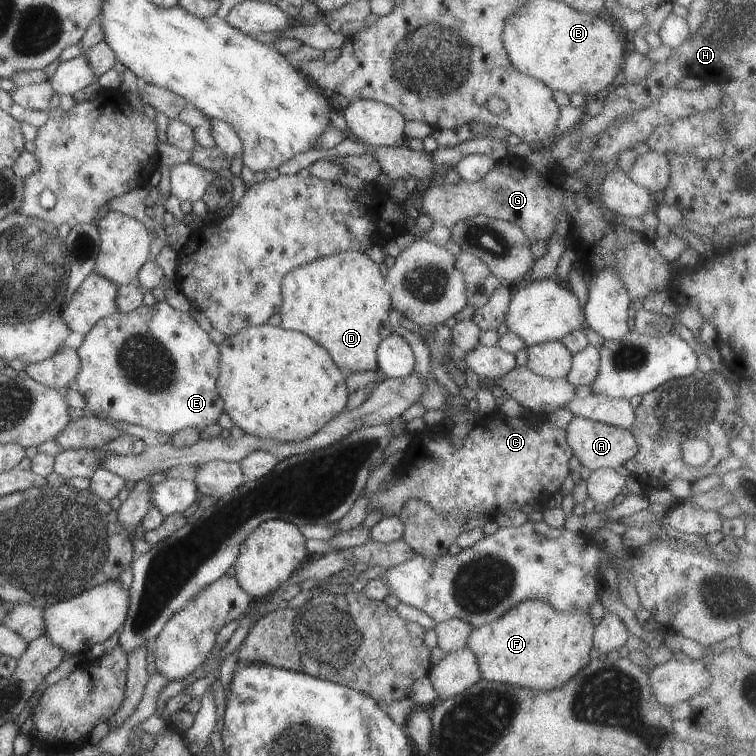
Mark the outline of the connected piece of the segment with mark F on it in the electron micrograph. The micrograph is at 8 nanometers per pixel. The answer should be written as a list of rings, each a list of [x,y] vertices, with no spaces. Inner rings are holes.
[[[525,599],[498,619],[472,628],[466,646],[475,653],[481,679],[548,691],[563,686],[590,661],[593,632],[589,614],[557,612],[543,601]]]

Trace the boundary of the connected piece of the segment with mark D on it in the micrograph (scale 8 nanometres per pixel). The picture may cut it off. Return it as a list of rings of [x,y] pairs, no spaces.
[[[341,251],[316,258],[286,272],[280,280],[282,303],[278,312],[279,327],[303,333],[314,340],[328,352],[345,376],[351,372],[375,370],[378,344],[392,332],[387,320],[387,314],[391,310],[390,296],[385,292],[384,286],[384,275],[380,273],[380,268],[363,251]]]

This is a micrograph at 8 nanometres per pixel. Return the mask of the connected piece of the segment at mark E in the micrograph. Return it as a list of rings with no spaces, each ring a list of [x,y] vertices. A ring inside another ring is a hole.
[[[156,301],[151,306],[141,305],[126,313],[115,311],[100,318],[84,334],[76,353],[79,370],[75,373],[73,387],[85,400],[84,410],[95,417],[108,417],[117,423],[172,435],[185,427],[201,432],[217,422],[223,412],[223,401],[215,384],[219,372],[218,346],[188,312],[175,310],[165,301]]]

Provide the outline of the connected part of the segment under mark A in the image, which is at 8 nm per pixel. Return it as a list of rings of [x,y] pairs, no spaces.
[[[574,416],[565,426],[566,442],[571,448],[573,457],[589,471],[598,469],[615,469],[635,456],[637,444],[629,429],[615,427]]]

